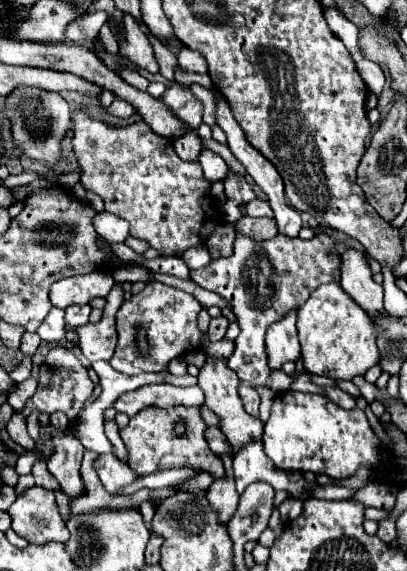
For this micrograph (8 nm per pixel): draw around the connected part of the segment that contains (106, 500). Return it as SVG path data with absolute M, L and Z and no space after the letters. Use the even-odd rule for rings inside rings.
M85 451L83 455L83 465L81 465L81 479L87 487L87 493L79 495L79 497L69 497L69 509L73 515L77 513L87 513L93 509L103 509L103 507L111 507L111 509L119 509L124 507L139 507L139 505L146 500L163 500L175 493L175 489L171 486L161 489L142 488L134 494L123 495L109 495L97 473L95 473L95 463L97 453L93 451Z

